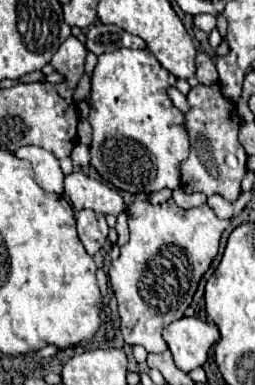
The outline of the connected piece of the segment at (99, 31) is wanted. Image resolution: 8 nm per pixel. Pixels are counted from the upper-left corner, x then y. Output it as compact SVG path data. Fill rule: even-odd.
M93 23L93 27L87 29L87 41L85 41L87 51L95 55L103 55L109 51L117 51L123 47L129 49L143 49L145 41L119 29L117 25L103 25L103 23Z

